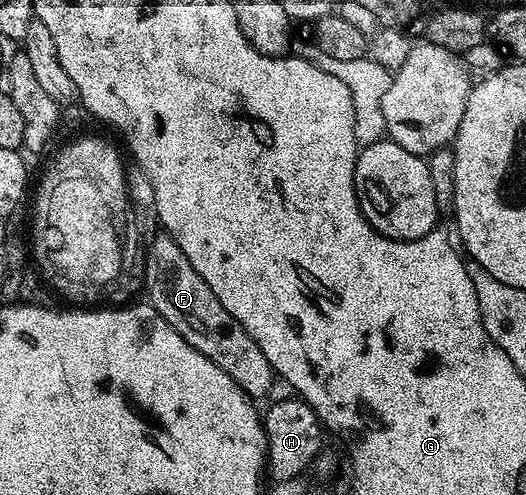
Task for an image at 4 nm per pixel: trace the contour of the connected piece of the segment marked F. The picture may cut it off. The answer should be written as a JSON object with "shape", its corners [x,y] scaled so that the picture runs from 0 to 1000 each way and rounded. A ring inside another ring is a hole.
{"shape":[[[304,475],[283,487],[276,509],[278,535],[272,547],[272,574],[276,592],[287,598],[281,600],[285,614],[293,616],[295,626],[346,677],[352,693],[359,693],[375,709],[382,709],[382,717],[405,725],[405,733],[413,733],[413,741],[420,741],[420,749],[428,749],[428,758],[435,758],[435,766],[443,766],[443,774],[451,774],[451,782],[458,782],[458,790],[466,790],[471,802],[479,806],[506,804],[515,776],[527,764],[511,725],[504,725],[504,717],[496,717],[496,701],[489,701],[489,693],[481,693],[477,679],[464,669],[462,657],[451,653],[443,644],[443,636],[435,636],[435,628],[428,628],[428,620],[420,620],[420,604],[413,604],[413,596],[405,596],[405,588],[397,588],[397,572],[390,572],[390,564],[382,564],[382,556],[375,556],[375,547],[367,547],[367,531],[359,531],[359,523],[352,523],[352,507],[344,507],[344,499],[337,499],[337,491],[325,479]]]}

